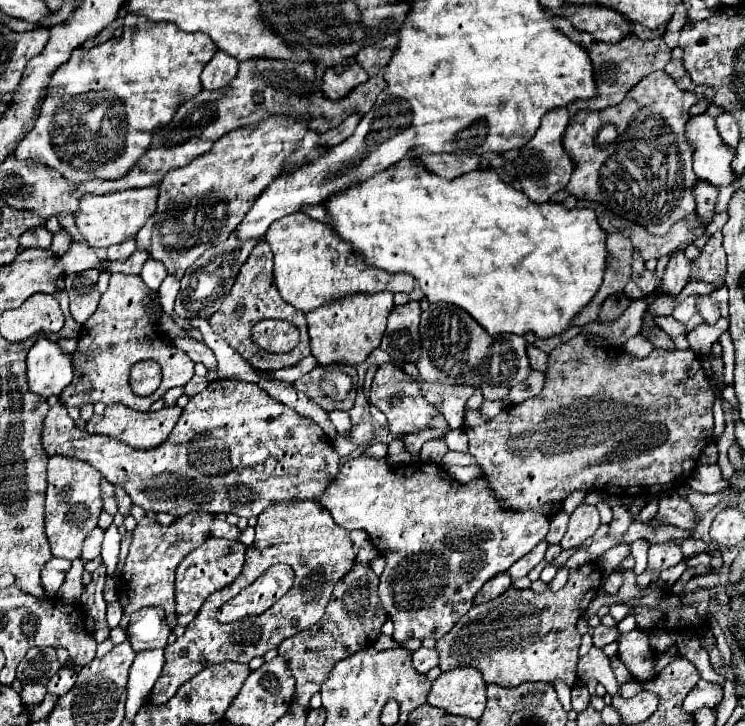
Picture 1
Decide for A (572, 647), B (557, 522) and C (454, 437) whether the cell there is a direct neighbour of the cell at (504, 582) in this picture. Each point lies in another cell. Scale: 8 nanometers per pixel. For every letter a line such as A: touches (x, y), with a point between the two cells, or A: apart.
A: touches (494, 597)
B: apart
C: apart

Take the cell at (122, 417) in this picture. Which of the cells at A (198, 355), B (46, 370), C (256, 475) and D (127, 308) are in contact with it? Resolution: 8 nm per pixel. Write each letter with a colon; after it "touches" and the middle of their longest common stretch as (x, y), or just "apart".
A: apart
B: apart
C: touches (131, 446)
D: touches (122, 404)

